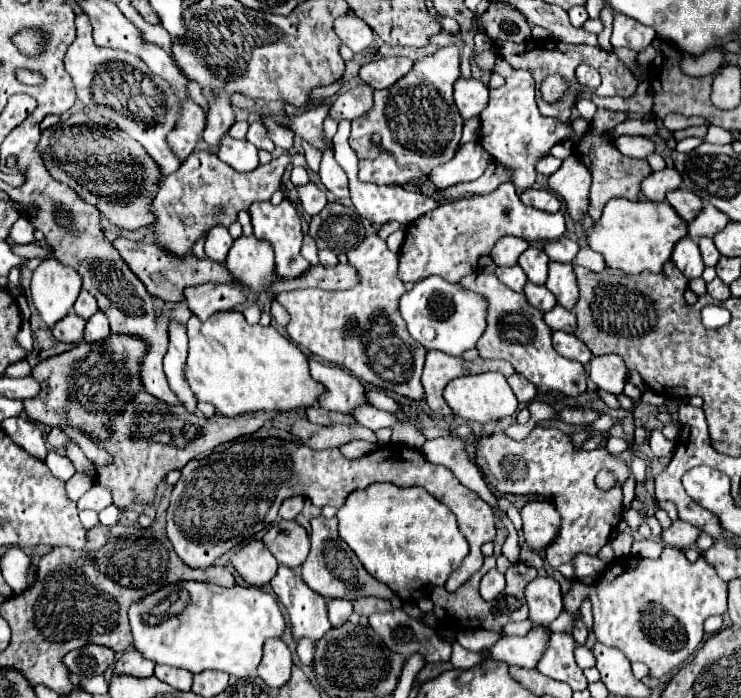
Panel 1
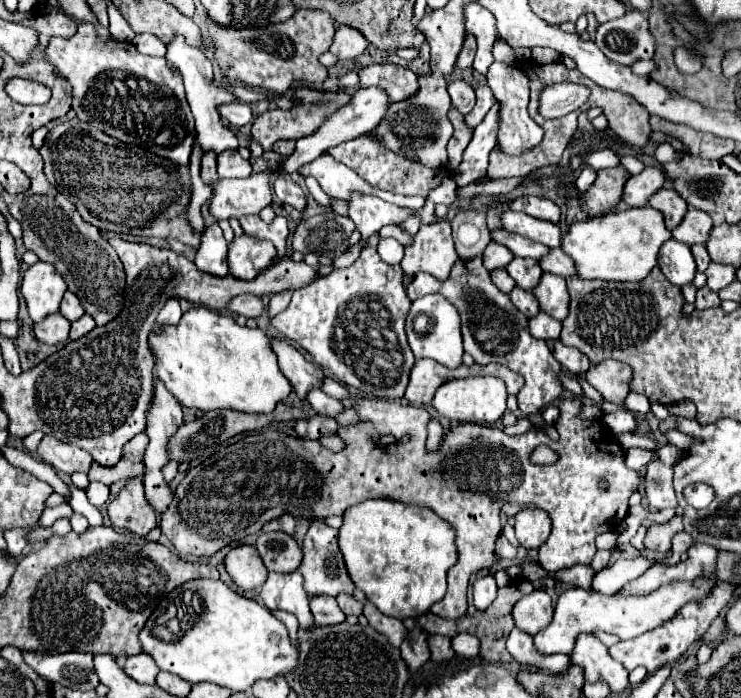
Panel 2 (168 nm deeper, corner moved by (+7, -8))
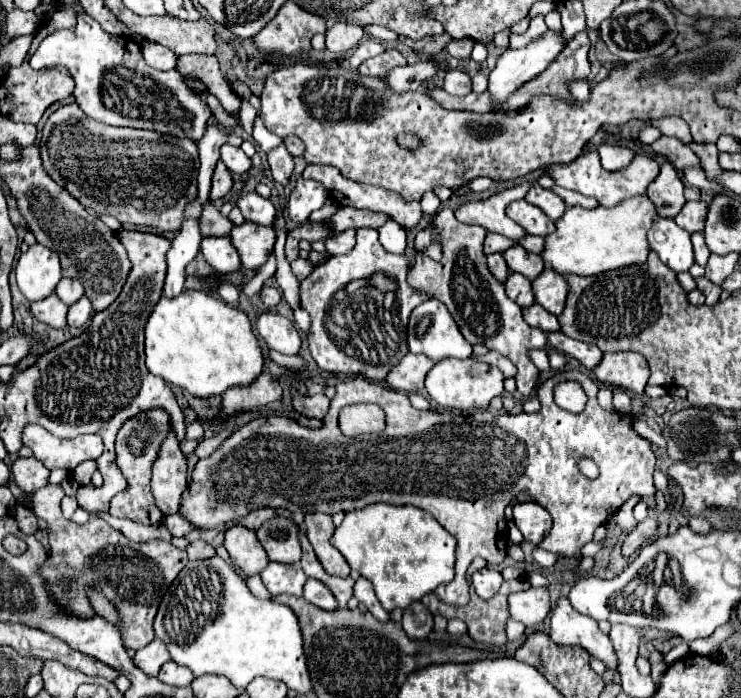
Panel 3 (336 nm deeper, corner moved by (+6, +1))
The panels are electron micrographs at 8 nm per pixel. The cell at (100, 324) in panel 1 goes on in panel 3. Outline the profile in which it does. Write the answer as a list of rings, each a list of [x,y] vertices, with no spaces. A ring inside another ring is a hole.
[[[82,296],[74,306],[70,306],[68,310],[68,326],[72,328],[82,328],[90,318],[92,318],[94,310],[90,306],[90,300],[86,296]]]

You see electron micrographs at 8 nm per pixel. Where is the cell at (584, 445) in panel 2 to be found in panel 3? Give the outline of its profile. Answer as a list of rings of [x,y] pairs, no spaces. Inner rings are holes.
[[[566,370],[562,374],[556,374],[552,378],[548,378],[544,384],[538,386],[538,398],[542,402],[542,410],[536,412],[536,414],[506,414],[506,412],[500,412],[500,414],[492,414],[492,412],[474,412],[474,414],[452,414],[452,412],[436,412],[436,410],[416,410],[410,400],[408,400],[408,394],[404,392],[396,392],[396,390],[390,390],[390,388],[384,388],[382,384],[378,382],[368,382],[364,380],[362,376],[350,380],[350,382],[340,382],[336,384],[336,396],[332,400],[332,406],[328,410],[328,414],[324,416],[324,428],[322,430],[310,430],[310,428],[304,428],[300,426],[296,420],[292,418],[286,418],[286,416],[268,416],[264,420],[254,420],[254,422],[248,422],[246,426],[242,426],[238,432],[234,432],[230,438],[226,438],[220,448],[208,456],[208,458],[202,458],[196,462],[194,466],[194,472],[192,472],[192,484],[188,484],[186,492],[182,494],[182,504],[180,504],[180,510],[178,514],[188,520],[194,528],[198,530],[212,530],[212,528],[218,528],[218,526],[232,526],[236,524],[236,518],[242,518],[242,516],[248,516],[252,510],[256,510],[256,506],[270,506],[270,508],[288,508],[290,512],[298,512],[298,514],[312,514],[312,512],[324,512],[324,514],[334,514],[334,512],[350,512],[350,510],[356,510],[356,508],[364,508],[368,504],[376,504],[376,502],[386,502],[386,504],[412,504],[416,508],[422,508],[426,512],[430,512],[458,542],[458,548],[456,548],[456,574],[454,574],[454,580],[448,582],[446,586],[440,586],[436,590],[436,596],[440,602],[444,604],[450,604],[450,606],[464,606],[468,604],[470,596],[468,596],[468,582],[464,578],[470,562],[476,558],[476,556],[482,556],[488,560],[488,564],[500,564],[504,558],[506,558],[506,518],[504,518],[504,508],[510,504],[512,498],[516,498],[516,494],[520,492],[528,492],[532,494],[532,498],[544,506],[550,514],[552,514],[552,530],[550,534],[540,542],[540,548],[548,550],[548,552],[554,552],[558,554],[560,558],[580,558],[580,550],[584,544],[592,542],[594,538],[594,532],[598,526],[606,524],[606,520],[632,496],[632,494],[640,494],[642,498],[654,498],[656,496],[656,488],[654,488],[654,480],[652,480],[652,474],[654,474],[654,464],[656,464],[656,458],[654,458],[654,452],[652,452],[652,444],[648,440],[644,440],[642,436],[638,436],[632,428],[632,420],[636,414],[642,412],[642,406],[644,402],[640,398],[632,398],[632,408],[634,408],[634,414],[620,414],[620,412],[606,412],[598,406],[598,400],[596,400],[596,394],[598,394],[598,386],[594,380],[590,380],[586,374],[582,374],[580,370]],[[564,380],[574,380],[578,382],[586,396],[588,396],[588,402],[586,402],[586,408],[580,412],[580,414],[572,414],[568,410],[562,410],[556,402],[554,402],[554,386],[564,382]],[[356,402],[376,402],[382,406],[382,410],[386,412],[386,430],[378,436],[356,436],[356,438],[348,438],[340,432],[338,428],[338,412],[340,408],[348,406],[348,404],[356,404]],[[582,458],[592,458],[594,464],[598,464],[600,468],[600,476],[596,480],[590,480],[586,478],[580,468],[578,468],[578,462]]]

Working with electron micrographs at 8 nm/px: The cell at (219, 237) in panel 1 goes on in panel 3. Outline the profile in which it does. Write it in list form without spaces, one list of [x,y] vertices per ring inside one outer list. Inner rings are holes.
[[[210,236],[202,240],[200,246],[206,262],[220,274],[236,272],[240,270],[240,256],[236,248],[232,246],[228,236]]]

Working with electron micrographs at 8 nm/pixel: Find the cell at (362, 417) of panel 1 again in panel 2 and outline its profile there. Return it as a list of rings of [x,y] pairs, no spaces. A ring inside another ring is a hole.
[[[313,389],[309,393],[309,403],[315,409],[315,413],[323,413],[323,415],[331,415],[331,417],[335,417],[343,411],[343,405],[337,399],[325,395],[321,389]]]

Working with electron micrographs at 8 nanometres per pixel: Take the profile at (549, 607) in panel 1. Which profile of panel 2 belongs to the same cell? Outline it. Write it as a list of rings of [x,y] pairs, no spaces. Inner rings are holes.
[[[535,589],[531,595],[521,597],[515,603],[511,615],[517,629],[529,635],[537,635],[541,629],[545,629],[551,623],[553,617],[553,605],[549,593]]]

